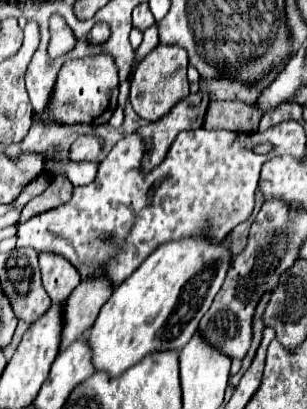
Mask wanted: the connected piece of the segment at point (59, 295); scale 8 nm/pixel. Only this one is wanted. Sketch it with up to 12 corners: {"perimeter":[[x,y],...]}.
{"perimeter":[[40,253],[40,271],[52,303],[80,283],[76,267],[56,253]]}

